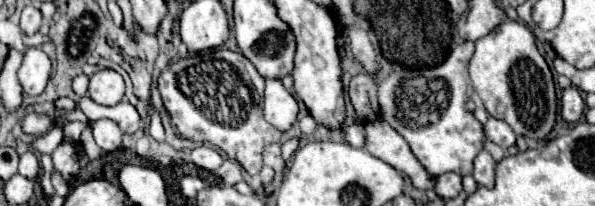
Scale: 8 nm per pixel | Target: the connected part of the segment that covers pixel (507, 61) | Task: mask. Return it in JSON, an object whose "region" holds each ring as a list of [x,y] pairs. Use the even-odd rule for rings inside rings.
{"region":[[[505,20],[495,30],[491,30],[487,36],[483,36],[475,42],[475,52],[469,62],[469,78],[471,78],[475,92],[479,94],[481,102],[485,104],[487,112],[493,118],[505,120],[517,136],[525,136],[527,140],[541,140],[555,126],[557,96],[555,96],[553,78],[551,78],[551,72],[549,72],[545,58],[539,54],[537,46],[535,46],[533,32],[523,22]]]}

